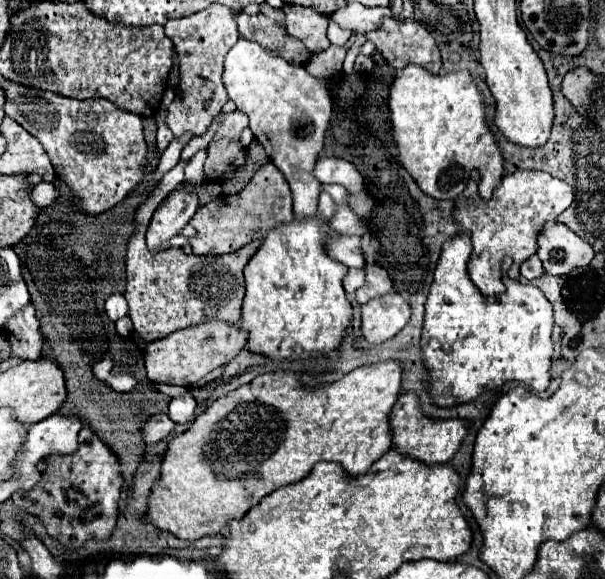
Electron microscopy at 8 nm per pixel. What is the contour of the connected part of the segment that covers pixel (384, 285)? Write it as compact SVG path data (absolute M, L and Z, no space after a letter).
M367 265L365 273L367 273L365 285L355 291L355 297L359 303L367 303L367 301L371 301L379 295L385 295L393 289L393 283L391 283L387 271L381 269L379 265Z

